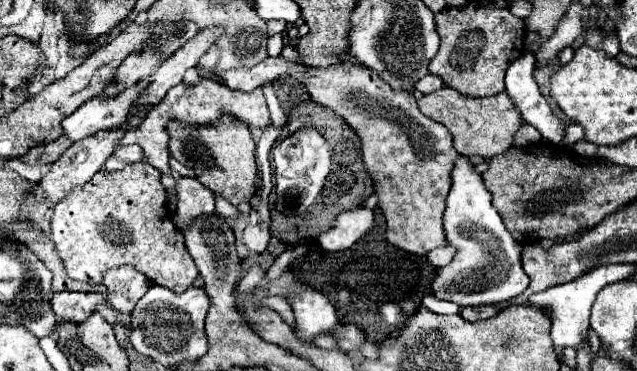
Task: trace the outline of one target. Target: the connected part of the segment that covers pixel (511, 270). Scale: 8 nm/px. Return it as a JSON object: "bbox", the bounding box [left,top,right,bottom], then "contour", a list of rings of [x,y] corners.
{"bbox":[433,156,529,306],"contour":[[[465,156],[457,160],[451,180],[453,180],[453,186],[446,198],[443,226],[445,226],[447,242],[455,246],[455,256],[447,266],[437,268],[437,274],[433,274],[433,282],[461,282],[461,294],[467,296],[467,298],[461,298],[461,306],[501,304],[501,302],[509,302],[511,298],[517,298],[529,286],[529,276],[521,266],[521,244],[509,234],[509,230],[505,230],[501,216],[491,206],[491,194],[487,192],[481,176],[471,168],[471,162]]]}

